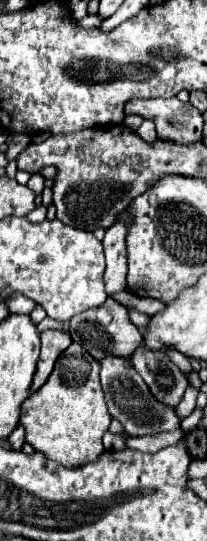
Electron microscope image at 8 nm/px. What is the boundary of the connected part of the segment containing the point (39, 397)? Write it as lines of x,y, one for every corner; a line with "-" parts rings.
72,343
58,357
48,381
22,403
20,423
22,423
24,433
26,433
26,443
30,443
34,447
34,451
42,453
44,457
50,457
52,461
56,461
64,467
82,467
90,461
96,461
104,453
102,435
108,431
112,417
106,409
104,393
100,389
98,371
100,371
100,363
90,353
86,353
78,343

